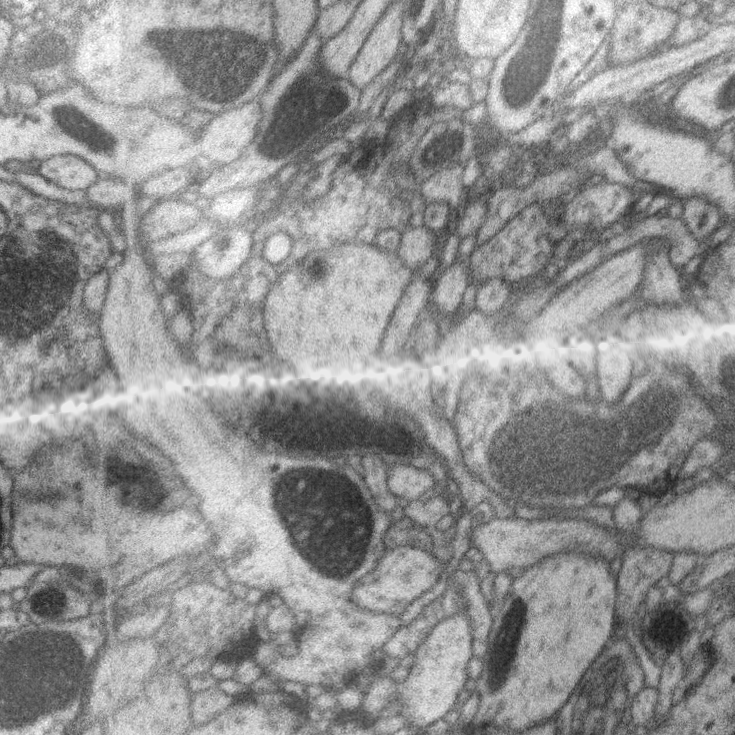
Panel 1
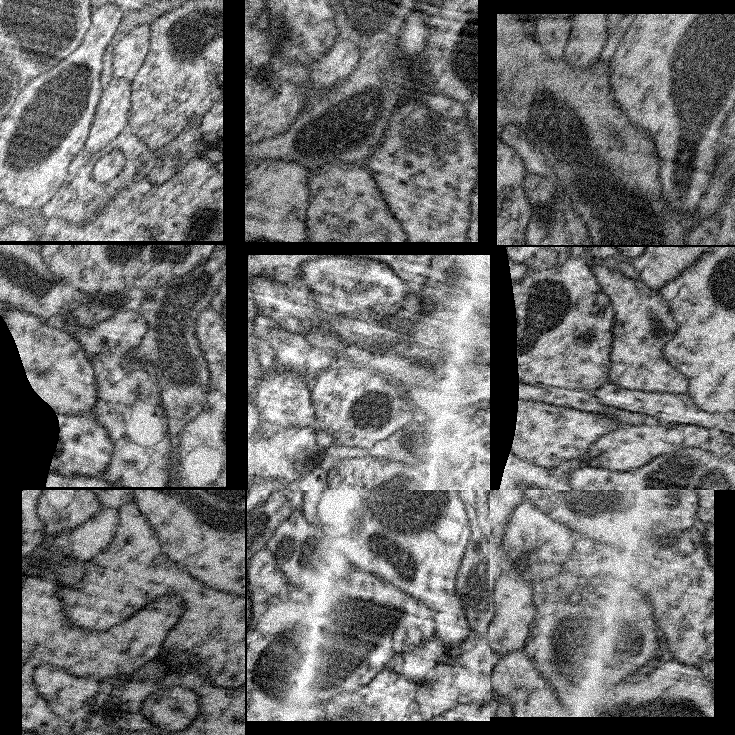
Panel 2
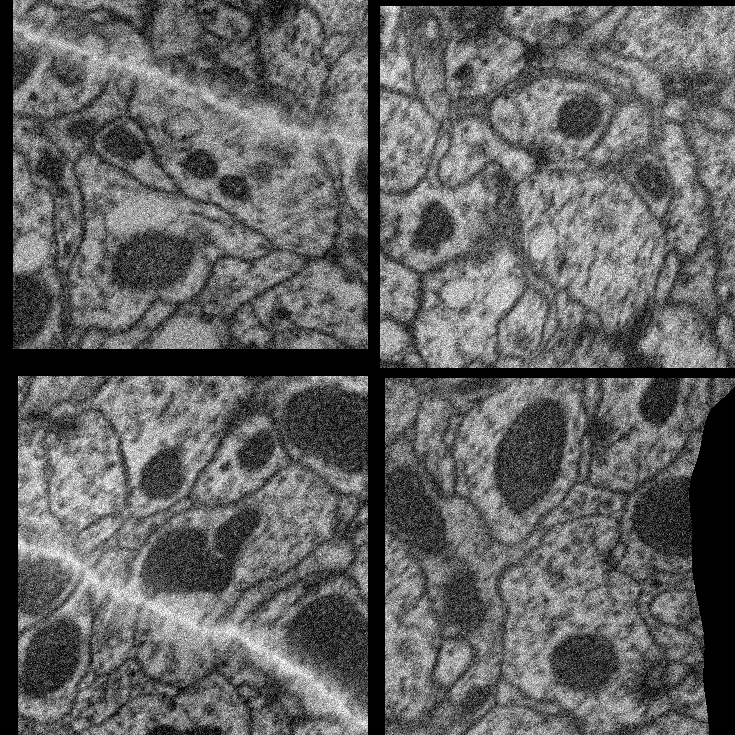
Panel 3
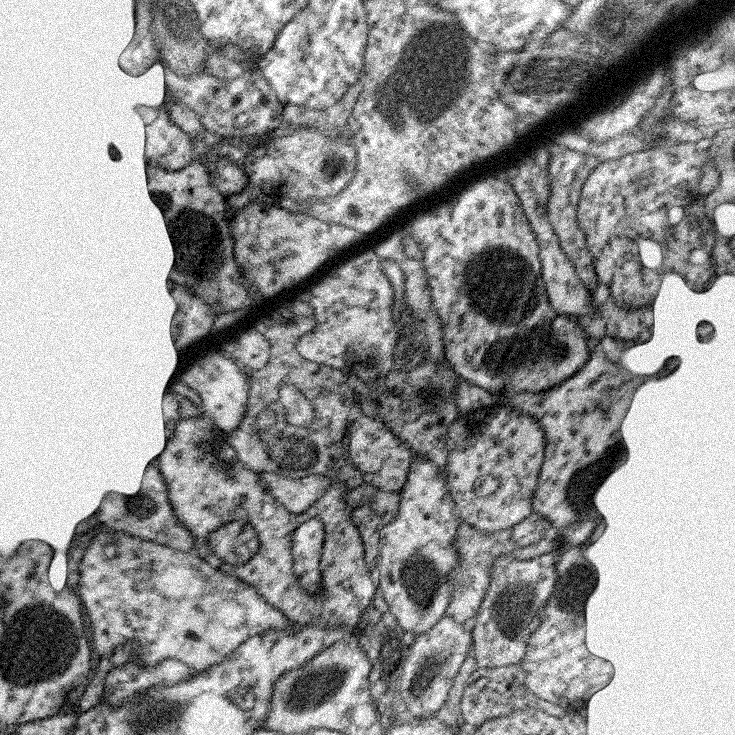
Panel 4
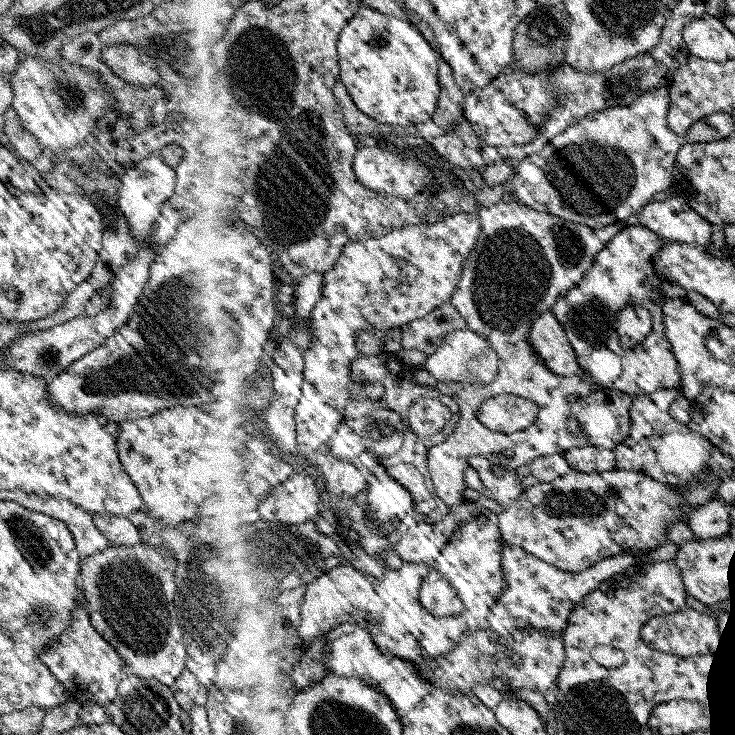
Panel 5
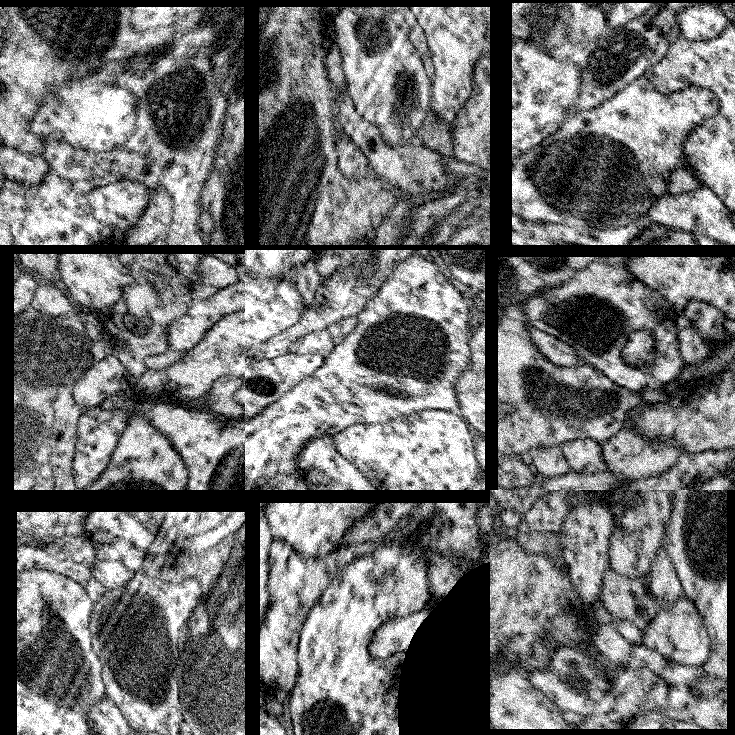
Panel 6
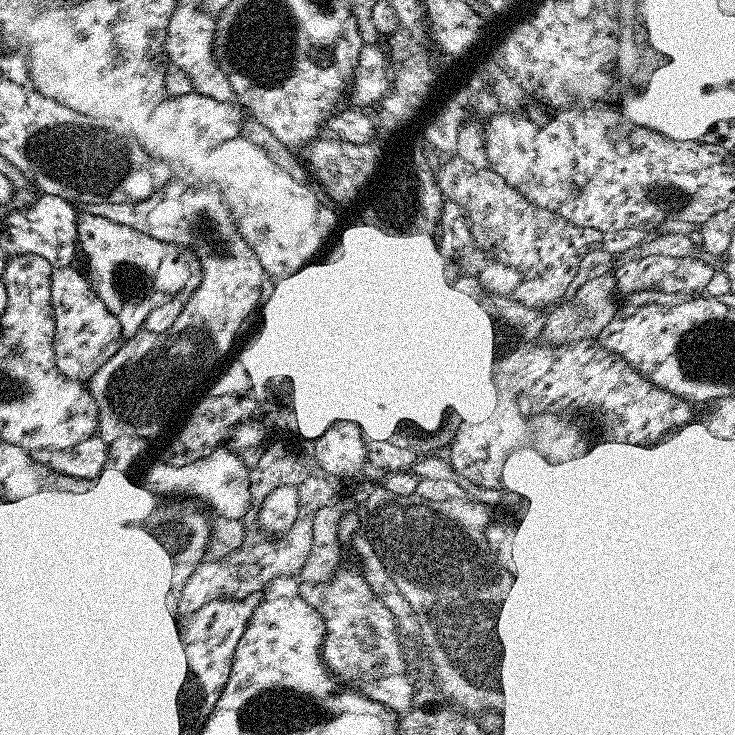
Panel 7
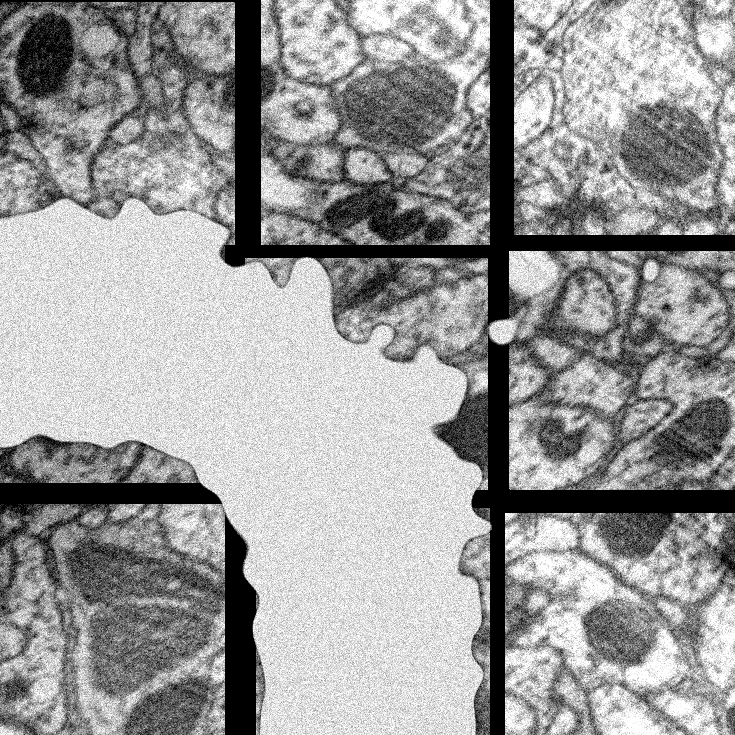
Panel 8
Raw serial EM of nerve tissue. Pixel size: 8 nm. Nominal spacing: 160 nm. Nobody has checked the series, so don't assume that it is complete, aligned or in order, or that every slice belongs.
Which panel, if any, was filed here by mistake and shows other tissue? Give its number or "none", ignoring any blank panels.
1

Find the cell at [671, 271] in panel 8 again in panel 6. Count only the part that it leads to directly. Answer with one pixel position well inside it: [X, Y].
[236, 348]

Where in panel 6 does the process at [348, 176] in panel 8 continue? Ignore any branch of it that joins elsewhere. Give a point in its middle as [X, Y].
[585, 455]

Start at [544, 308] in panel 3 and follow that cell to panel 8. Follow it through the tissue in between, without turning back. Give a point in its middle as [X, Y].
[480, 97]

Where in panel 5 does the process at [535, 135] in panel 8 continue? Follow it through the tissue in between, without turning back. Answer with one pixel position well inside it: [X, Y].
[524, 260]

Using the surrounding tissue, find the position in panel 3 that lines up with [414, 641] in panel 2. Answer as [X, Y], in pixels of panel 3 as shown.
[259, 263]

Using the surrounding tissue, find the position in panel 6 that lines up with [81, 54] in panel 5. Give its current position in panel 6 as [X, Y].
[49, 121]

